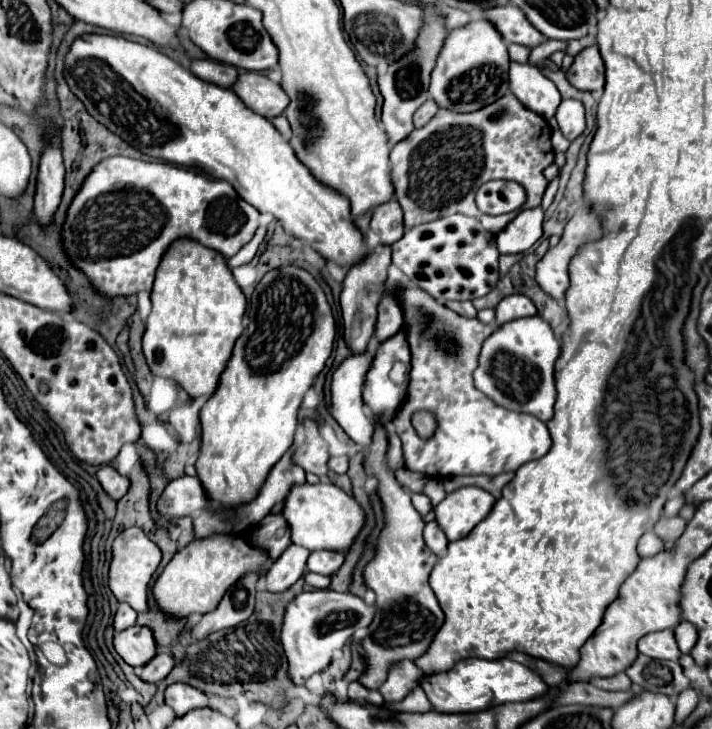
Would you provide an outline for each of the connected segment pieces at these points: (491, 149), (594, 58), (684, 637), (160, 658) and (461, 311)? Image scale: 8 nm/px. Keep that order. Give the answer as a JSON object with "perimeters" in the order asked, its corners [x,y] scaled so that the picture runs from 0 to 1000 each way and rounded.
{"perimeters":[[[[719,128],[663,155],[615,150],[596,174],[581,177],[548,207],[551,243],[559,265],[556,276],[567,289],[567,309],[576,314],[615,298],[649,292],[671,298],[677,311],[697,322],[729,289],[697,298],[674,292],[666,278],[671,257],[691,246],[728,248],[739,257],[740,276],[735,287],[756,284],[770,254],[761,235],[778,224],[772,185],[775,177],[767,163],[736,147]]],[[[831,62],[820,70],[815,70],[795,97],[795,106],[803,119],[815,125],[831,125],[843,128],[848,122],[848,89],[846,78],[840,73],[840,64]]],[[[958,852],[949,863],[949,879],[958,896],[969,896],[969,890],[978,885],[978,863],[969,857],[969,852]]],[[[222,893],[219,901],[197,918],[197,929],[205,929],[202,934],[222,937],[239,923],[242,915],[244,915],[244,901],[239,896],[233,896],[233,893]]],[[[629,413],[626,416],[632,424],[638,424],[643,432],[652,432],[652,435],[669,435],[669,424],[663,418],[663,413]]]]}

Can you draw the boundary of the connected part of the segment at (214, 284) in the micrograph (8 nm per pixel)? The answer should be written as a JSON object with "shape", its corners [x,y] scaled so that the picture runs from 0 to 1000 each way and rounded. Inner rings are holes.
{"shape":[[[247,328],[222,364],[213,394],[213,427],[199,462],[211,509],[244,520],[272,547],[301,539],[326,476],[340,460],[337,440],[343,427],[346,407],[320,366],[320,355],[272,328]]]}

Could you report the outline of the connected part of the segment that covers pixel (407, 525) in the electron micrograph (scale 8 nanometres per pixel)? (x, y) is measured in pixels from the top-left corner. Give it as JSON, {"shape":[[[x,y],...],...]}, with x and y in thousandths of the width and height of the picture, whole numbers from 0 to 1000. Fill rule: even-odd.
{"shape":[[[528,583],[525,605],[520,610],[520,621],[514,627],[514,638],[522,641],[525,652],[534,657],[531,679],[539,690],[542,723],[531,737],[531,756],[525,770],[517,772],[511,781],[514,802],[528,813],[528,846],[517,860],[517,871],[508,877],[508,893],[514,898],[514,920],[506,929],[506,937],[517,945],[531,945],[553,909],[567,904],[584,907],[590,898],[598,896],[604,879],[610,877],[612,866],[624,855],[624,841],[615,830],[610,811],[601,802],[601,789],[612,775],[615,764],[604,759],[593,739],[596,728],[596,709],[581,698],[573,674],[539,643],[539,624],[542,624],[542,588]]]}

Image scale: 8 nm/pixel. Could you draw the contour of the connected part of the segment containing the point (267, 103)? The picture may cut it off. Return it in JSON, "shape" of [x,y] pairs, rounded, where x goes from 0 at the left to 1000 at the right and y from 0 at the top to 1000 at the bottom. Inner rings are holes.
{"shape":[[[340,97],[334,103],[334,117],[326,122],[346,147],[351,147],[357,155],[365,155],[374,163],[385,163],[402,152],[407,144],[407,133],[396,122],[393,114],[376,108],[368,100]]]}

